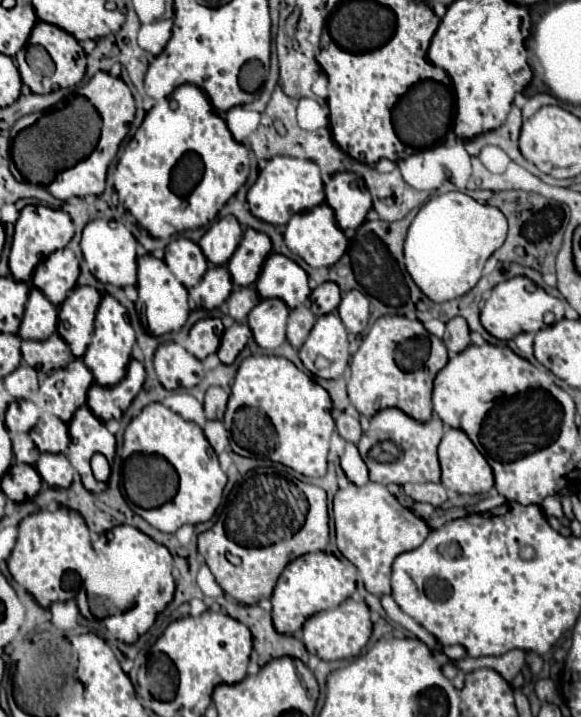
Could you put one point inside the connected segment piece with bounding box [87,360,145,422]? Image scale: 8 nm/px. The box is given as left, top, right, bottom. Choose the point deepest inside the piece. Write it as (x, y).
(108, 404)

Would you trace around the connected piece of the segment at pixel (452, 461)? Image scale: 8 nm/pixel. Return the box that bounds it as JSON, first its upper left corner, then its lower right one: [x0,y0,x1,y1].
[439,428,493,494]

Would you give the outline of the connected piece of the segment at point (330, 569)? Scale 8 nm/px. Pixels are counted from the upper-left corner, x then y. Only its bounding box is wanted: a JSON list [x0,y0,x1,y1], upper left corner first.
[271,554,355,634]

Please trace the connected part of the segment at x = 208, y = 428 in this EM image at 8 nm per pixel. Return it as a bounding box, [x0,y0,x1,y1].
[203,420,229,454]

